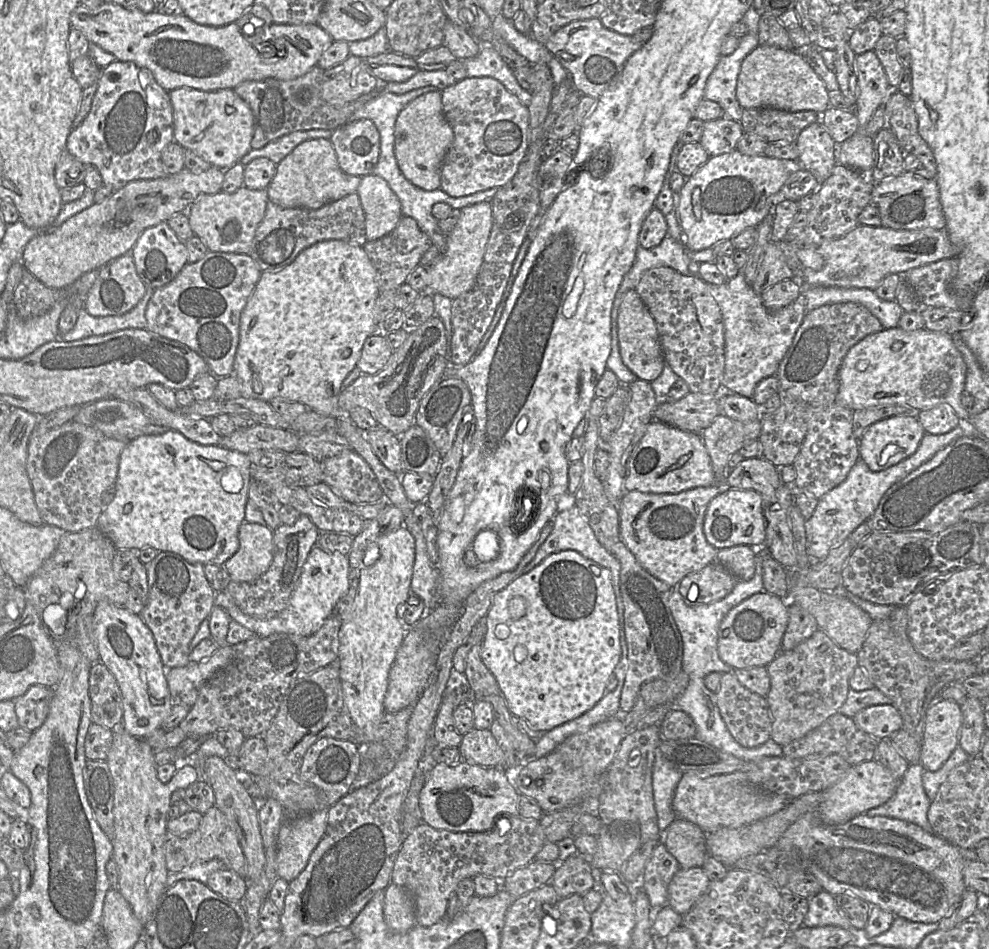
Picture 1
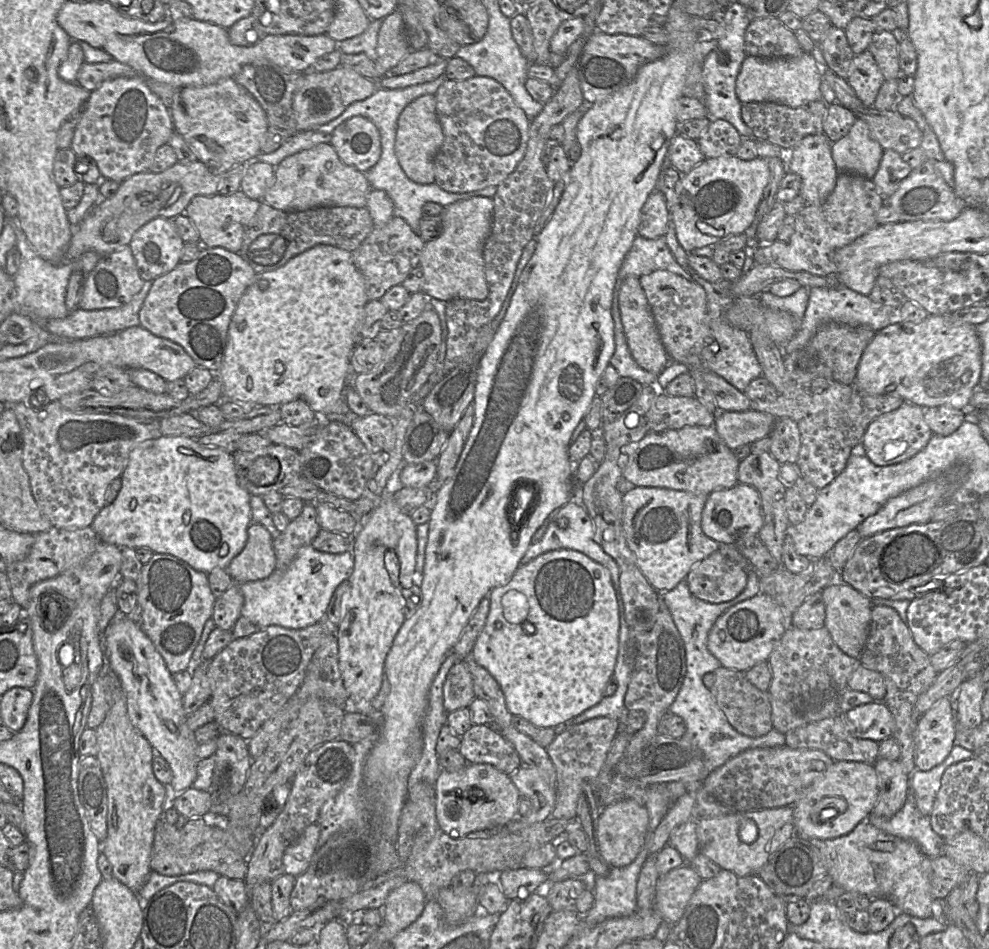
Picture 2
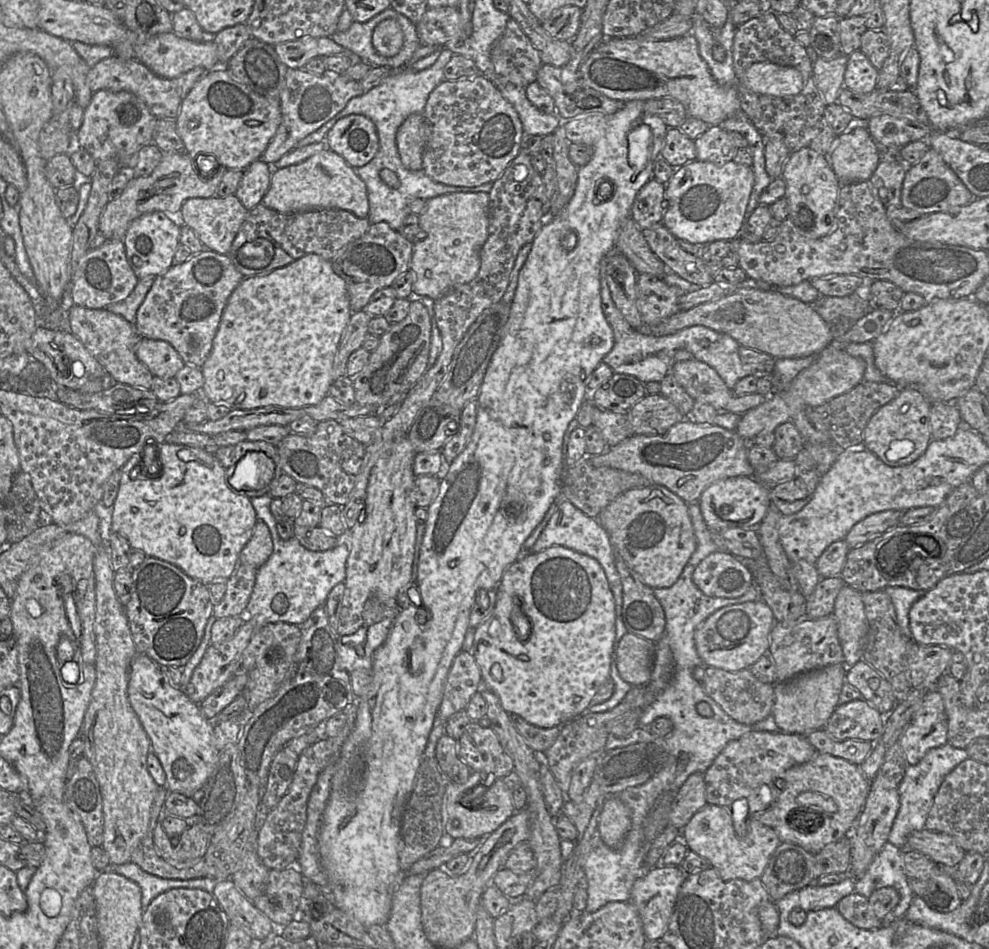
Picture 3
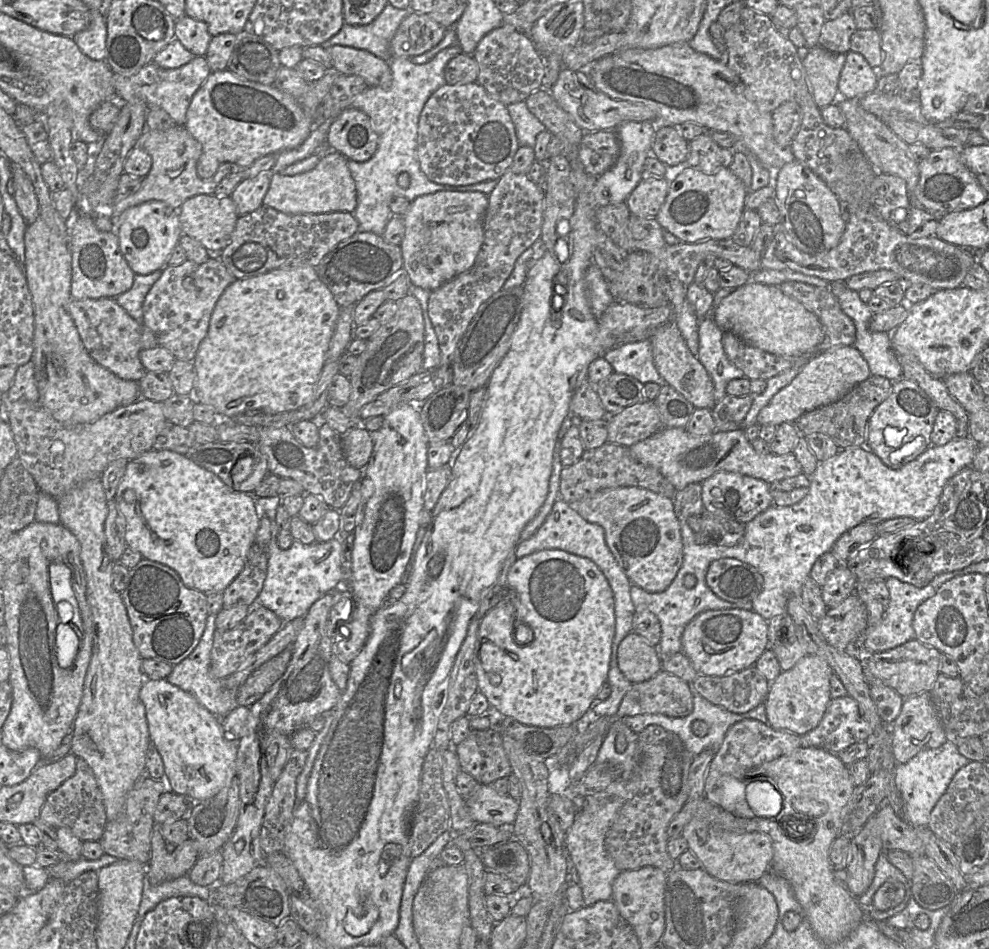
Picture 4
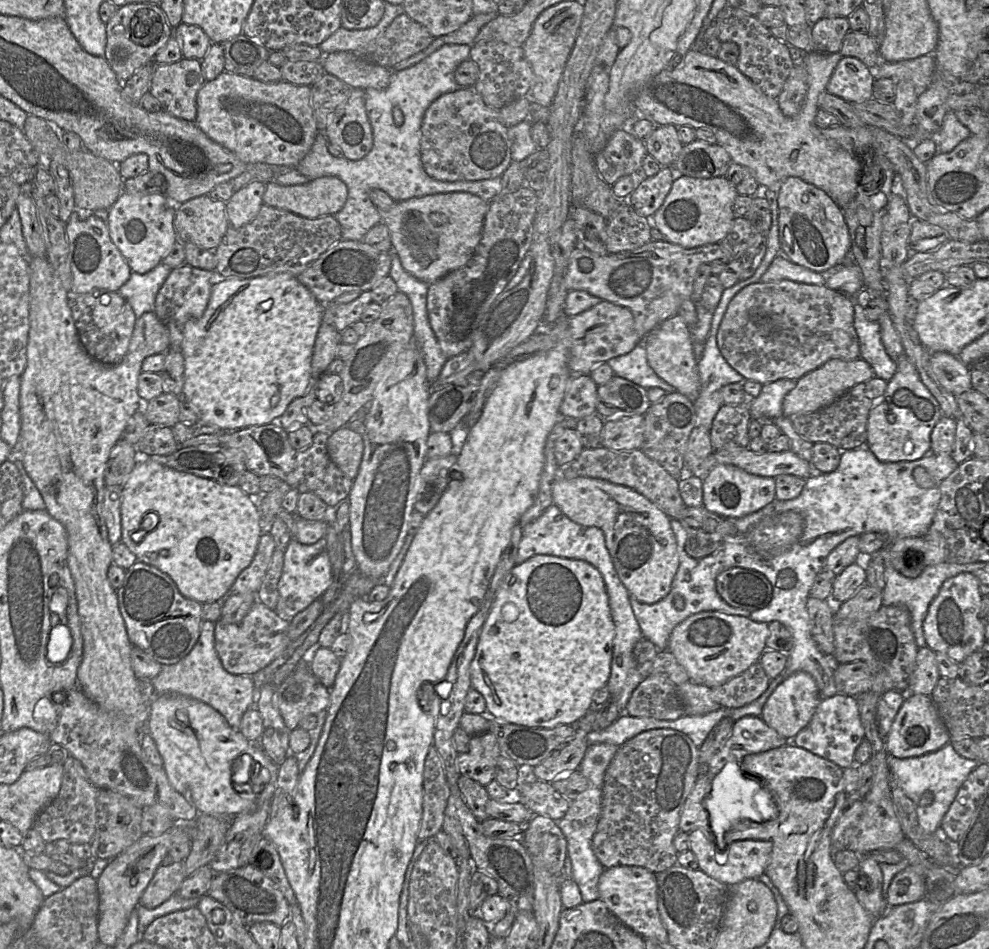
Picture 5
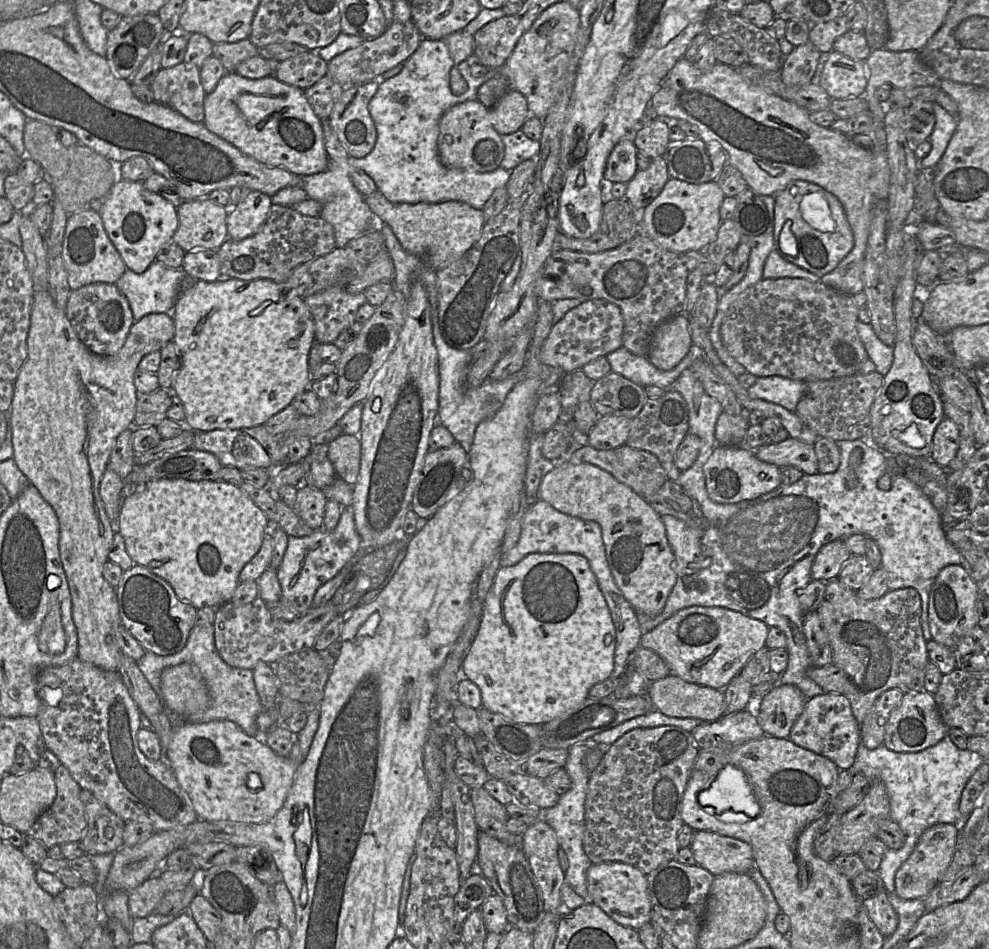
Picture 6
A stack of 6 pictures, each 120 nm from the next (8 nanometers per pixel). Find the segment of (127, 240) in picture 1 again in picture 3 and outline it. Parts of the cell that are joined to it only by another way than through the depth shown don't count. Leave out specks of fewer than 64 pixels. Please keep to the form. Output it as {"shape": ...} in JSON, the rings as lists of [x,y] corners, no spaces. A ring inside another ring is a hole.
{"shape":[[[184,151],[182,153],[163,152],[162,159],[154,171],[148,176],[131,176],[126,188],[118,198],[110,199],[99,220],[98,230],[107,240],[123,240],[130,224],[138,217],[155,211],[167,215],[178,216],[183,203],[190,198],[210,198],[217,194],[218,187],[228,171],[219,167],[215,175],[210,177],[212,169],[200,167],[198,159],[191,159]],[[204,172],[209,173],[205,176]]]}

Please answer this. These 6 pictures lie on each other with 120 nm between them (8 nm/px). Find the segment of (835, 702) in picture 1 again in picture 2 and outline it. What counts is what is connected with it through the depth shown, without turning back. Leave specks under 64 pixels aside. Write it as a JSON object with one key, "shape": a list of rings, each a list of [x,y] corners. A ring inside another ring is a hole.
{"shape":[[[788,625],[774,647],[768,664],[772,681],[768,689],[772,726],[786,734],[811,721],[811,712],[818,710],[831,697],[841,697],[847,689],[848,678],[858,659],[843,653],[833,641],[826,627],[804,630]]]}

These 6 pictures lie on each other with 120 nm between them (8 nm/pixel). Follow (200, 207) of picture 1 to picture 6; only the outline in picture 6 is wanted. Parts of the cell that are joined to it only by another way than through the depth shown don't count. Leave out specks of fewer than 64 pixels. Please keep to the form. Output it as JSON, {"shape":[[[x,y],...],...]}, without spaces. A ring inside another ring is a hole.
{"shape":[[[207,197],[183,201],[177,207],[178,228],[172,241],[185,253],[197,249],[218,250],[229,238],[229,209]]]}

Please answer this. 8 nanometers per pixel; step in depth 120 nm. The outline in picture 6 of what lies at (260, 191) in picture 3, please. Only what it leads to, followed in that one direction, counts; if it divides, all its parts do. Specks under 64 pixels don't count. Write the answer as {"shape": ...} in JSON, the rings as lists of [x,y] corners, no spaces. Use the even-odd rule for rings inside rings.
{"shape":[[[251,190],[235,207],[229,209],[227,217],[228,236],[233,240],[242,240],[257,233],[265,223],[272,206],[272,199],[260,191]]]}

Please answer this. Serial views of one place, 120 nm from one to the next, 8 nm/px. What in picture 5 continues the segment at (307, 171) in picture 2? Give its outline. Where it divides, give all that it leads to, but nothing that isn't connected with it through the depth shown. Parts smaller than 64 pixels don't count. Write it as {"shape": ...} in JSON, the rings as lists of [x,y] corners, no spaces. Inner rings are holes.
{"shape":[[[324,176],[301,185],[284,186],[275,180],[266,183],[263,204],[306,218],[335,215],[348,196],[346,184],[335,176]]]}

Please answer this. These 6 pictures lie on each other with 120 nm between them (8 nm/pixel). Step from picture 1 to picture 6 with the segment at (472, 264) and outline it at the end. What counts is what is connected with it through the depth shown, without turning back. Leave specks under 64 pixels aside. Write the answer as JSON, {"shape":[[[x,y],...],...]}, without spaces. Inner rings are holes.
{"shape":[[[380,192],[364,196],[364,200],[379,224],[388,225],[405,251],[417,256],[435,272],[462,257],[480,238],[486,217],[483,210],[475,209],[460,201],[441,203],[393,203]]]}

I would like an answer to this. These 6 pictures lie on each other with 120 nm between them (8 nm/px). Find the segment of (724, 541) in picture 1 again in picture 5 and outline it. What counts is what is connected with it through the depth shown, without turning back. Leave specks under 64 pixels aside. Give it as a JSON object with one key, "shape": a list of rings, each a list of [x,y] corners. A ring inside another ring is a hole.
{"shape":[[[719,464],[703,478],[703,507],[723,518],[746,516],[774,499],[775,478],[754,475],[734,465]]]}

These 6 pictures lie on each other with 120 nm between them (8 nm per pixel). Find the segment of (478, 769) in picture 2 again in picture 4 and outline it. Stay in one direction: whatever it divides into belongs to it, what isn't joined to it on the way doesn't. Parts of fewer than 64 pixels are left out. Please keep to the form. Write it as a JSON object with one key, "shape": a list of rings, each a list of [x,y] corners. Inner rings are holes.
{"shape":[[[478,783],[464,799],[475,823],[513,826],[519,810],[518,800],[499,794],[490,785]]]}

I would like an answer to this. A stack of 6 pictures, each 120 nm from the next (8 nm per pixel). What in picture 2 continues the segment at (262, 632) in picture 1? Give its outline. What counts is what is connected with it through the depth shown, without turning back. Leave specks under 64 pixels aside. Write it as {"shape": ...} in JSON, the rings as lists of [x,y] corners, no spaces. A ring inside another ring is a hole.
{"shape":[[[311,545],[299,549],[286,570],[274,569],[266,578],[238,583],[244,597],[241,616],[259,629],[278,625],[301,629],[326,619],[327,607],[336,588],[351,576],[354,569],[354,551],[339,554],[321,552]]]}

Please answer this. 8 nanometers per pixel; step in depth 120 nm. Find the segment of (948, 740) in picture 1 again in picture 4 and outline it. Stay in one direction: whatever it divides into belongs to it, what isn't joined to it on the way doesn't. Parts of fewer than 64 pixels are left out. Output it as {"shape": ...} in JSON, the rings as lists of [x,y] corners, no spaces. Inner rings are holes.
{"shape":[[[929,693],[906,697],[901,711],[890,727],[891,752],[898,764],[904,764],[925,749],[935,749],[947,741],[941,719]]]}

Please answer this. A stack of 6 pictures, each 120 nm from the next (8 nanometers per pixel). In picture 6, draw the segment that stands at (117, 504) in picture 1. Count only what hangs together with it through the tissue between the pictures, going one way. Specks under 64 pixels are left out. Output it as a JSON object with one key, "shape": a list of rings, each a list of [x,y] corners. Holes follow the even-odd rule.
{"shape":[[[158,479],[147,483],[141,483],[136,487],[136,492],[122,501],[120,514],[118,517],[118,532],[123,536],[125,548],[134,564],[139,564],[156,575],[165,579],[173,588],[176,596],[196,609],[205,606],[217,608],[223,603],[229,601],[238,585],[238,576],[244,565],[258,552],[265,530],[268,525],[268,519],[263,511],[255,505],[252,499],[247,496],[239,487],[225,481],[219,480],[187,480],[177,479]]]}

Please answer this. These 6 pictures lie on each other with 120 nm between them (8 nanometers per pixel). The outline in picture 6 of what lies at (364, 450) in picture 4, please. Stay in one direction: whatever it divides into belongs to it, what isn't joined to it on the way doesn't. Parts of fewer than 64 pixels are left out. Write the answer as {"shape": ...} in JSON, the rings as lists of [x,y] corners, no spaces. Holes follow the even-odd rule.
{"shape":[[[341,434],[328,443],[328,458],[337,476],[353,486],[360,471],[361,443],[358,435]]]}

